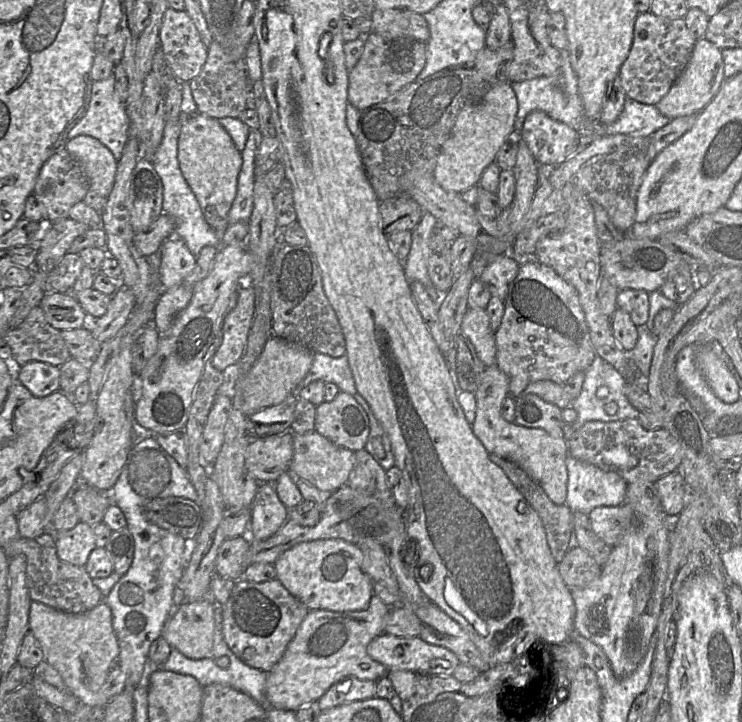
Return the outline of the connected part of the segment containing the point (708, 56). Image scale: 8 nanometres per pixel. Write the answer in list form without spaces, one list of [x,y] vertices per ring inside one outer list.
[[[703,37],[696,41],[683,72],[655,106],[662,115],[670,119],[699,114],[716,96],[724,80],[722,51]]]

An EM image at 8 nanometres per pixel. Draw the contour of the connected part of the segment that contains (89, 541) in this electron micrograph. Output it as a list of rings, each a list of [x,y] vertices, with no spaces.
[[[81,521],[73,529],[56,534],[55,543],[61,561],[81,567],[97,547],[93,527]]]

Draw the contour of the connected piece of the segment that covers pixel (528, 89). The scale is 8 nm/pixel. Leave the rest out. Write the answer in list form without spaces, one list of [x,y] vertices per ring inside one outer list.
[[[563,50],[560,52],[561,65],[553,75],[512,83],[512,89],[518,104],[514,131],[518,131],[518,133],[521,131],[525,117],[534,110],[541,110],[547,113],[552,119],[569,126],[582,126],[585,117],[582,116],[581,102],[579,104],[574,76],[567,59],[568,51]]]

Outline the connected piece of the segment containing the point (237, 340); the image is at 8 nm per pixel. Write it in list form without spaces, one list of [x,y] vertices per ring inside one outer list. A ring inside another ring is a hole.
[[[241,283],[235,307],[223,319],[222,340],[213,356],[213,366],[220,372],[237,365],[244,354],[255,307],[255,291],[250,283]]]

